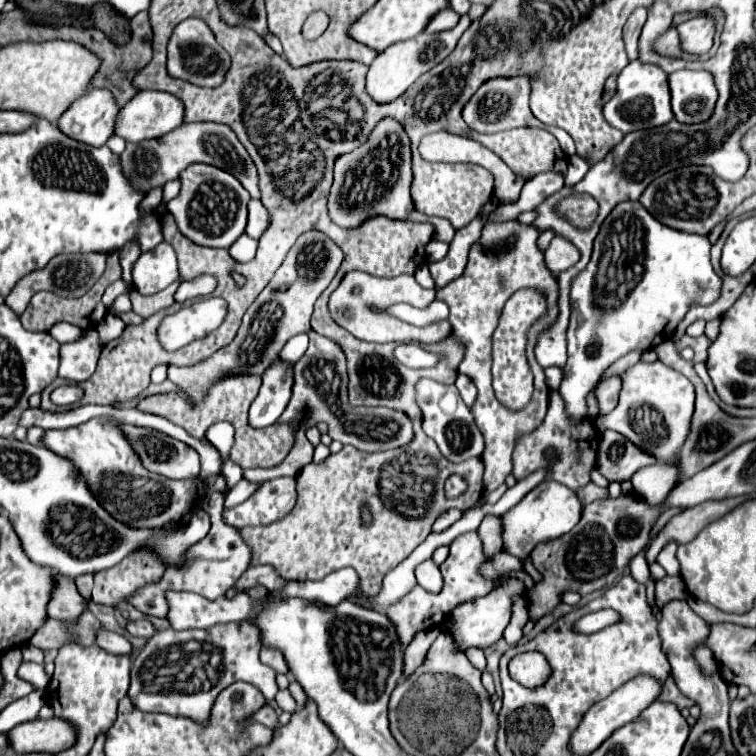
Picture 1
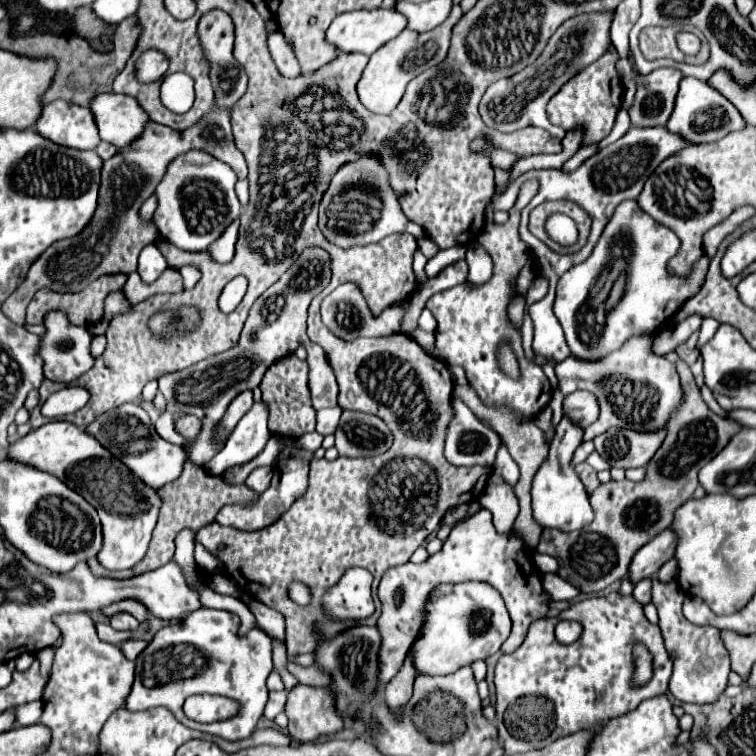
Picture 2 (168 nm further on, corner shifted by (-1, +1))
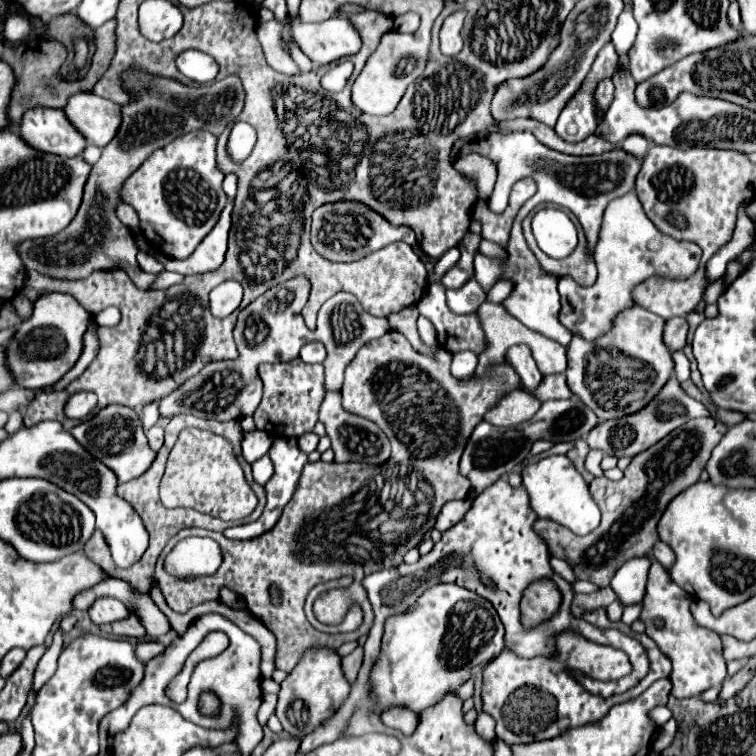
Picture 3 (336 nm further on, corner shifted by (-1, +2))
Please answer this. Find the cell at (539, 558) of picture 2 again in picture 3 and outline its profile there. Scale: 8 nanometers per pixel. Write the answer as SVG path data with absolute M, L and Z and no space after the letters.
M552 557L550 563L552 563L552 569L554 569L556 573L560 573L568 583L574 583L574 581L576 581L576 575L574 575L570 563L566 563L566 561L562 561L562 559L556 559L556 557Z

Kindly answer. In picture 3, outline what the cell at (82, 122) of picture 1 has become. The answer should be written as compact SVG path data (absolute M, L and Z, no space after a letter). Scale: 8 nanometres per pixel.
M28 109L22 117L18 135L32 149L60 157L76 157L86 147L84 137L72 129L72 123L68 123L62 109Z

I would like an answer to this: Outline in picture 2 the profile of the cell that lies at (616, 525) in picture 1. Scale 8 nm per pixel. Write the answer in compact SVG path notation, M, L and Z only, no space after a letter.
M678 358L676 370L680 374L686 400L684 406L676 412L676 418L668 424L668 434L652 462L646 466L648 474L644 482L608 482L600 484L590 494L590 504L594 510L594 520L590 526L574 532L562 530L544 530L538 552L550 554L558 560L558 576L568 580L574 588L584 594L600 592L608 588L612 582L622 580L628 574L632 556L656 534L666 530L672 520L674 512L692 498L698 482L698 470L710 462L732 438L738 434L742 426L734 420L720 418L714 414L708 404L704 402L698 384L694 382L690 366Z

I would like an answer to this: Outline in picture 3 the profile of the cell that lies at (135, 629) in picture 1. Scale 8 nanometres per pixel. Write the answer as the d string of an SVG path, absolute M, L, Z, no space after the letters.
M98 597L88 609L88 617L96 625L120 621L120 619L124 619L124 615L128 615L126 605L114 597Z

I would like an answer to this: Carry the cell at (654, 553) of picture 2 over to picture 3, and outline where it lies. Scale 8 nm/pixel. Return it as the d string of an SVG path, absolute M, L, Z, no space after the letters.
M638 557L636 561L624 563L622 569L614 575L610 587L624 607L642 601L646 575L648 575L648 557Z

